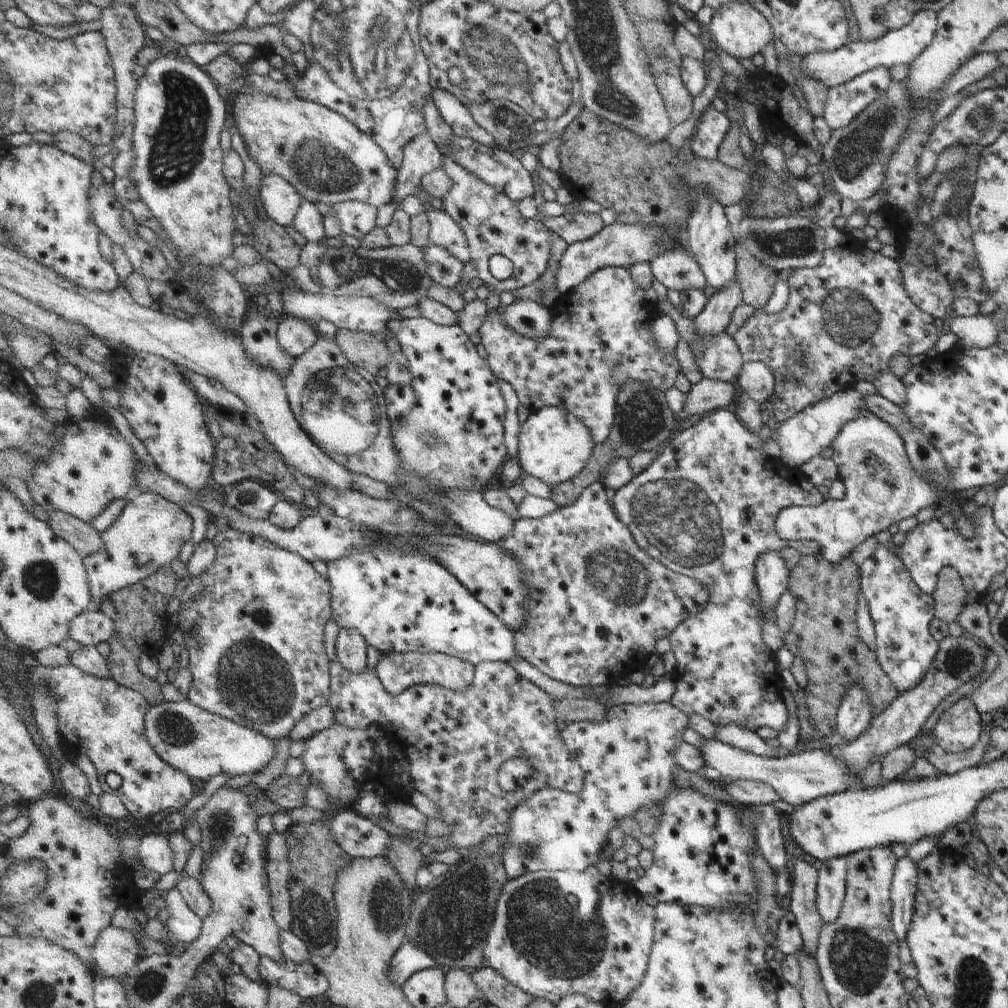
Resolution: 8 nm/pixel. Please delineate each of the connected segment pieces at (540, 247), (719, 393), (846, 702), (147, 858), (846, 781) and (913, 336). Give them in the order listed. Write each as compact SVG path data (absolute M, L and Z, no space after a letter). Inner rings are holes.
M429 94L427 108L424 110L425 119L428 124L428 135L438 145L444 154L444 169L448 176L454 181L454 186L447 197L443 198L444 210L457 222L467 238L472 262L479 272L480 279L491 288L493 292L505 297L509 290L519 290L523 286L529 286L537 282L551 258L551 231L541 221L534 219L523 219L517 210L517 203L509 199L507 195L495 191L487 183L482 182L471 171L461 167L452 158L452 142L456 137L452 127L443 119L435 105L433 94ZM495 254L507 257L513 263L512 275L499 281L489 272L489 258Z
M701 378L697 384L691 386L679 415L682 418L687 418L723 408L735 400L736 392L737 385L735 383L729 384L728 382Z
M852 683L836 711L834 734L846 741L861 735L869 725L870 708L867 691L859 683Z
M151 833L144 836L138 846L137 857L143 867L156 872L160 877L175 868L169 837L167 839L161 834Z
M715 738L702 740L698 754L703 763L711 769L717 770L721 778L746 779L765 784L775 795L792 808L808 804L820 797L841 793L858 787L861 775L849 775L840 759L821 750L806 750L784 758L759 757L736 747L717 741Z
M825 224L823 231L825 238L822 264L814 268L801 268L789 279L789 298L785 307L772 314L763 310L751 314L731 335L743 362L762 362L773 375L775 394L771 394L768 404L773 408L770 422L785 422L837 391L852 388L860 380L869 382L877 372L889 372L887 362L891 356L901 354L914 361L920 360L927 350L933 348L939 335L933 325L933 318L913 306L913 302L907 298L895 259L869 251L865 242L854 238L845 230L835 229L832 224ZM787 354L793 354L794 357L802 354L803 358L809 358L809 374L804 372L798 374L797 378L791 376L781 360ZM785 378L795 384L783 386Z

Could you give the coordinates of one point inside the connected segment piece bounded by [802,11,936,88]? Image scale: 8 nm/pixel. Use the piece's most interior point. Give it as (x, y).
(901, 46)

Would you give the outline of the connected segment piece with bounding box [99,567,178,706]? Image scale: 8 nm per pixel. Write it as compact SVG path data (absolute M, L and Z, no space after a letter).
M166 567L137 585L109 594L109 597L105 597L100 602L100 612L107 615L116 624L116 632L107 642L110 648L107 662L111 675L119 676L117 682L121 682L121 684L125 684L125 687L137 690L139 694L149 698L149 702L153 706L159 706L165 702L163 688L157 680L145 676L139 670L139 658L141 658L141 654L149 652L149 650L161 652L161 644L169 641L169 634L167 634L171 622L169 600L175 594L177 581L177 574L170 567Z

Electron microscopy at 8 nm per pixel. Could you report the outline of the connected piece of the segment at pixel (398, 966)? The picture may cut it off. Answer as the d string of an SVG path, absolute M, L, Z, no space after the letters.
M409 940L405 941L393 958L389 974L397 986L403 986L414 974L433 966L437 966L435 957L429 956L425 950Z

